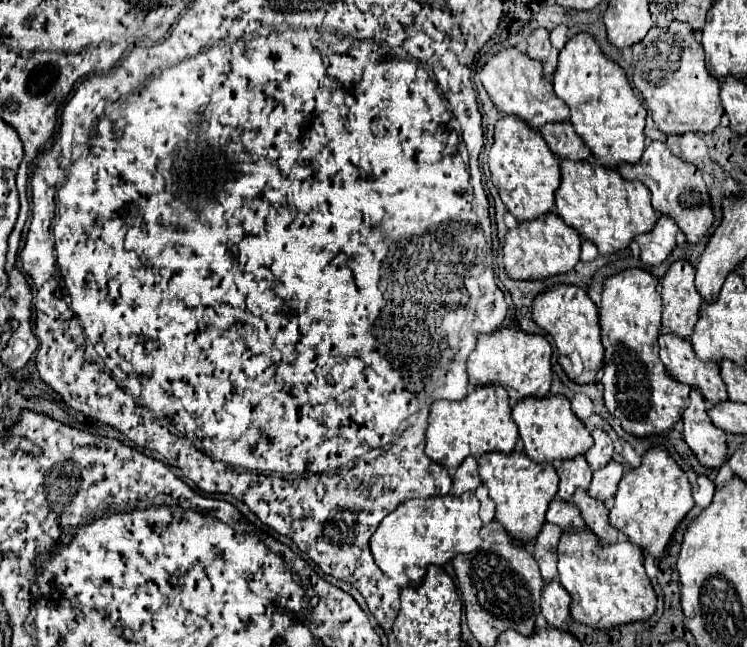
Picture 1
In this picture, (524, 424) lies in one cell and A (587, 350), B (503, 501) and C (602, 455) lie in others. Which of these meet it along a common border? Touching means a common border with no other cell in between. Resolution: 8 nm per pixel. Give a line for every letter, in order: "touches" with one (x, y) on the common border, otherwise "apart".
A: apart
B: touches (536, 461)
C: touches (592, 444)

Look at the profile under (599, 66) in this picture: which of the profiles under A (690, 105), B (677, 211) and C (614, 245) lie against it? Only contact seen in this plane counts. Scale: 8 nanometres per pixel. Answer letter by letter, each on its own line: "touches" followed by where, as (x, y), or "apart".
A: touches (640, 97)
B: touches (633, 164)
C: touches (606, 167)

